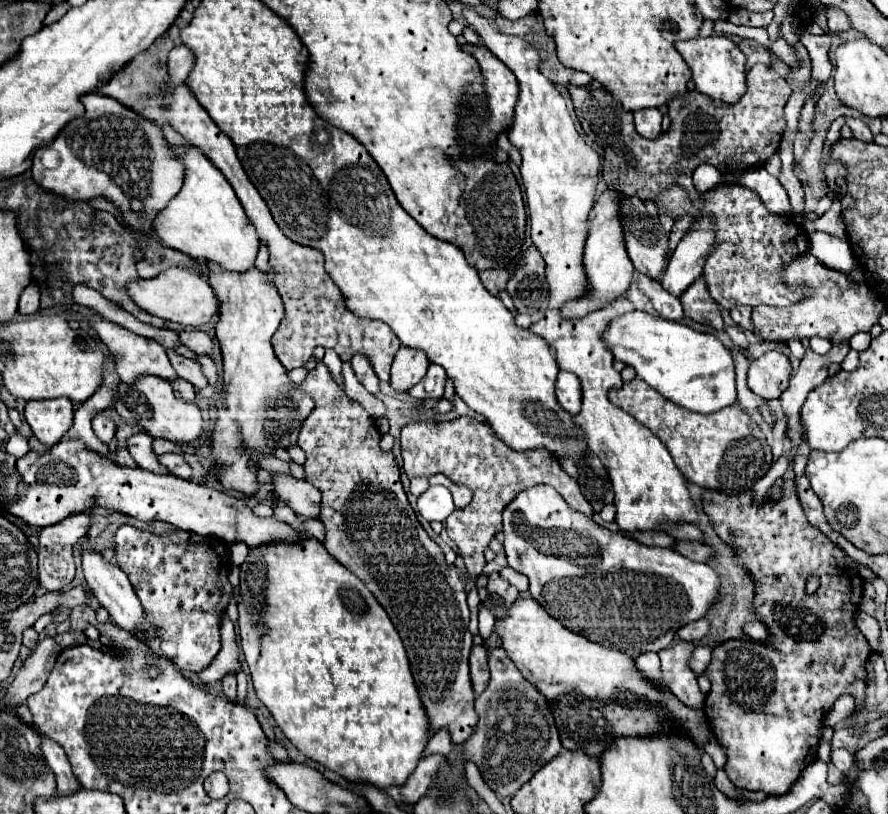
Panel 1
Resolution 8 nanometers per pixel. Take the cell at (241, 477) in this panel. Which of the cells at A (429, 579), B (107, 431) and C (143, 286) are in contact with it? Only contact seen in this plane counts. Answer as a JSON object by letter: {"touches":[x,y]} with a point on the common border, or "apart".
{"A":{"touches":[310,413]},"B":"apart","C":{"touches":[214,295]}}

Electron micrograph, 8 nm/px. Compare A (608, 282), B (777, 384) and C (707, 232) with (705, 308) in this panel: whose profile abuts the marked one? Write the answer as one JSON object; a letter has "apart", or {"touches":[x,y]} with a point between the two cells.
{"A":"apart","B":"apart","C":{"touches":[690,284]}}

